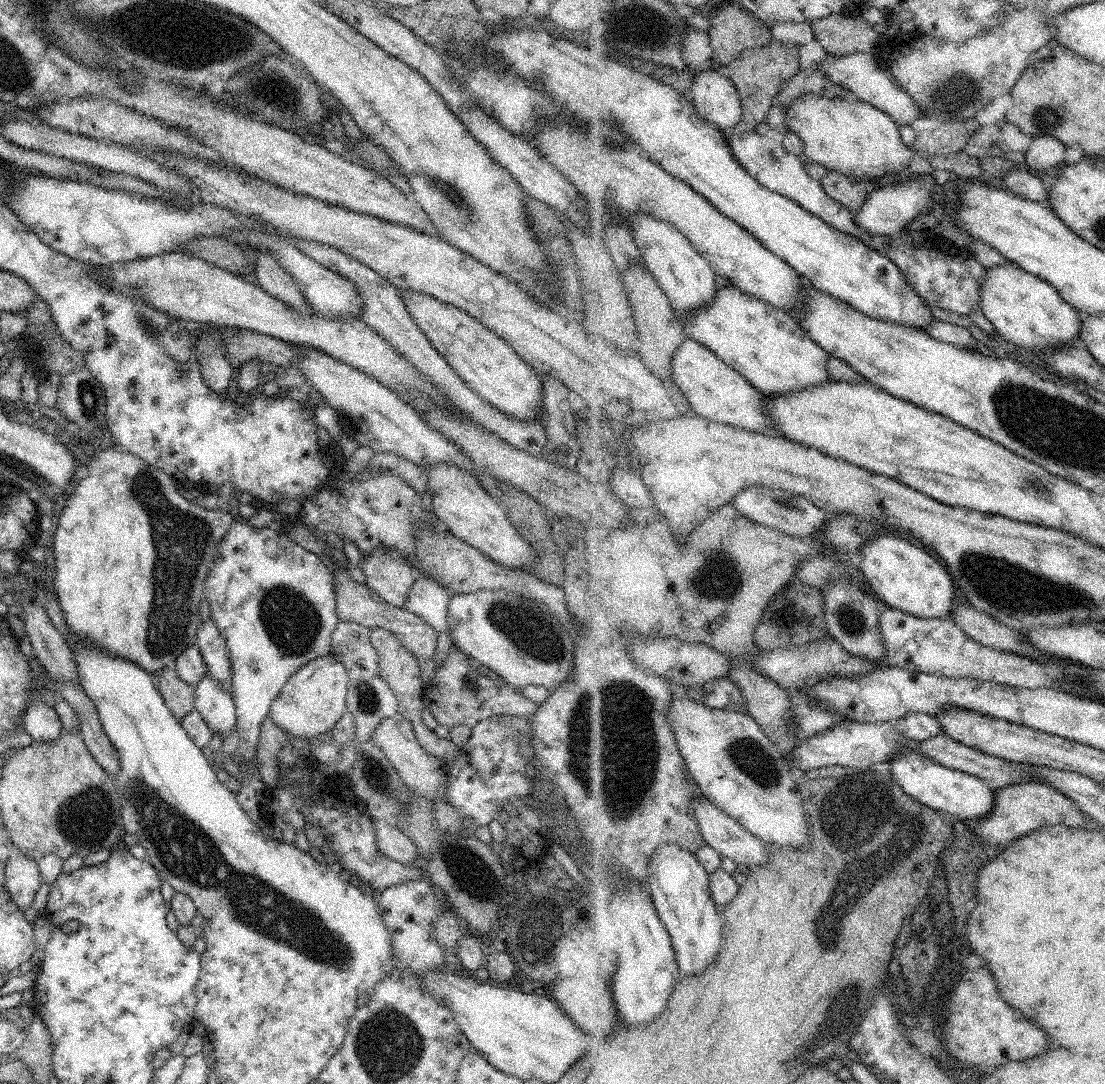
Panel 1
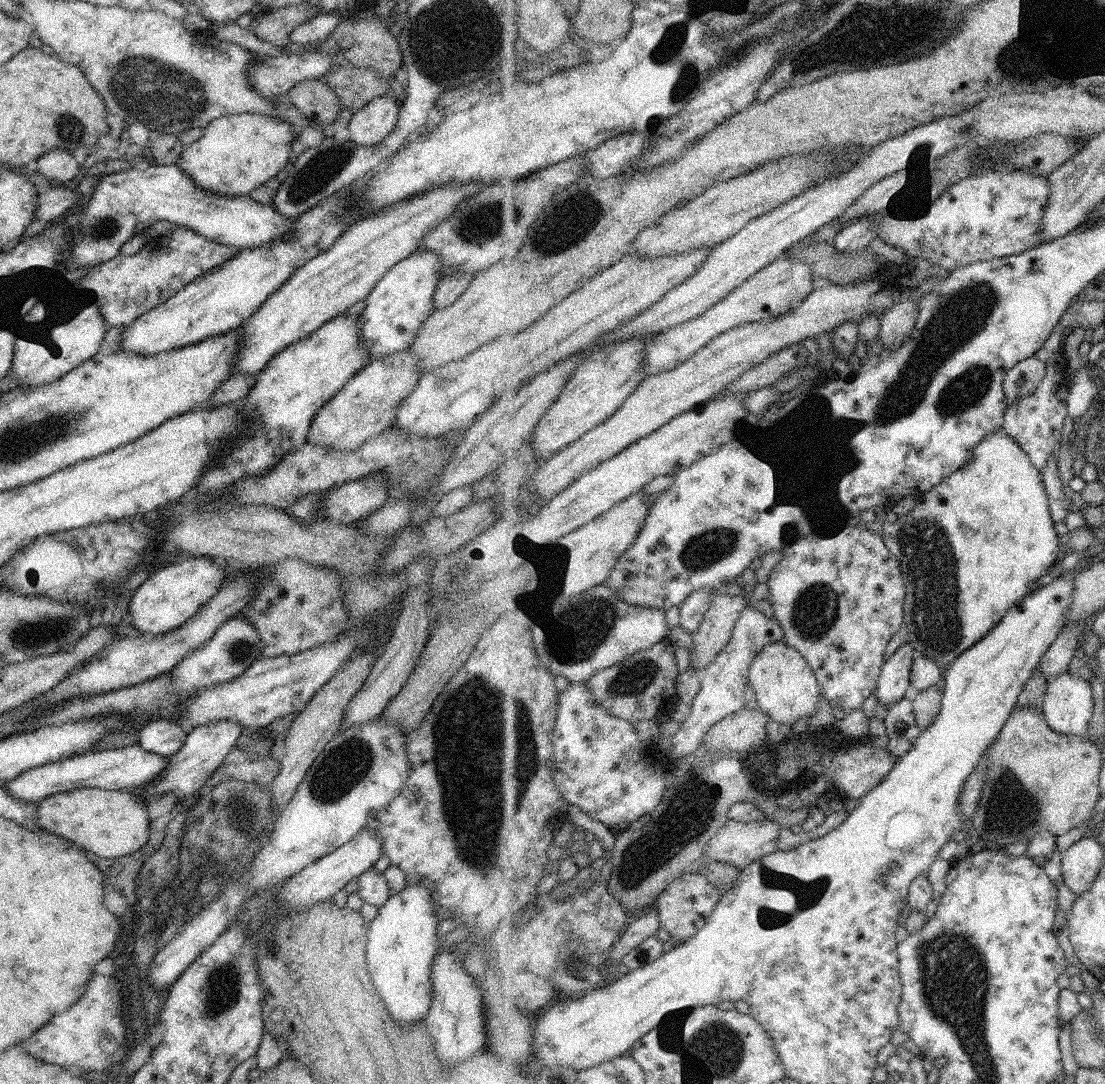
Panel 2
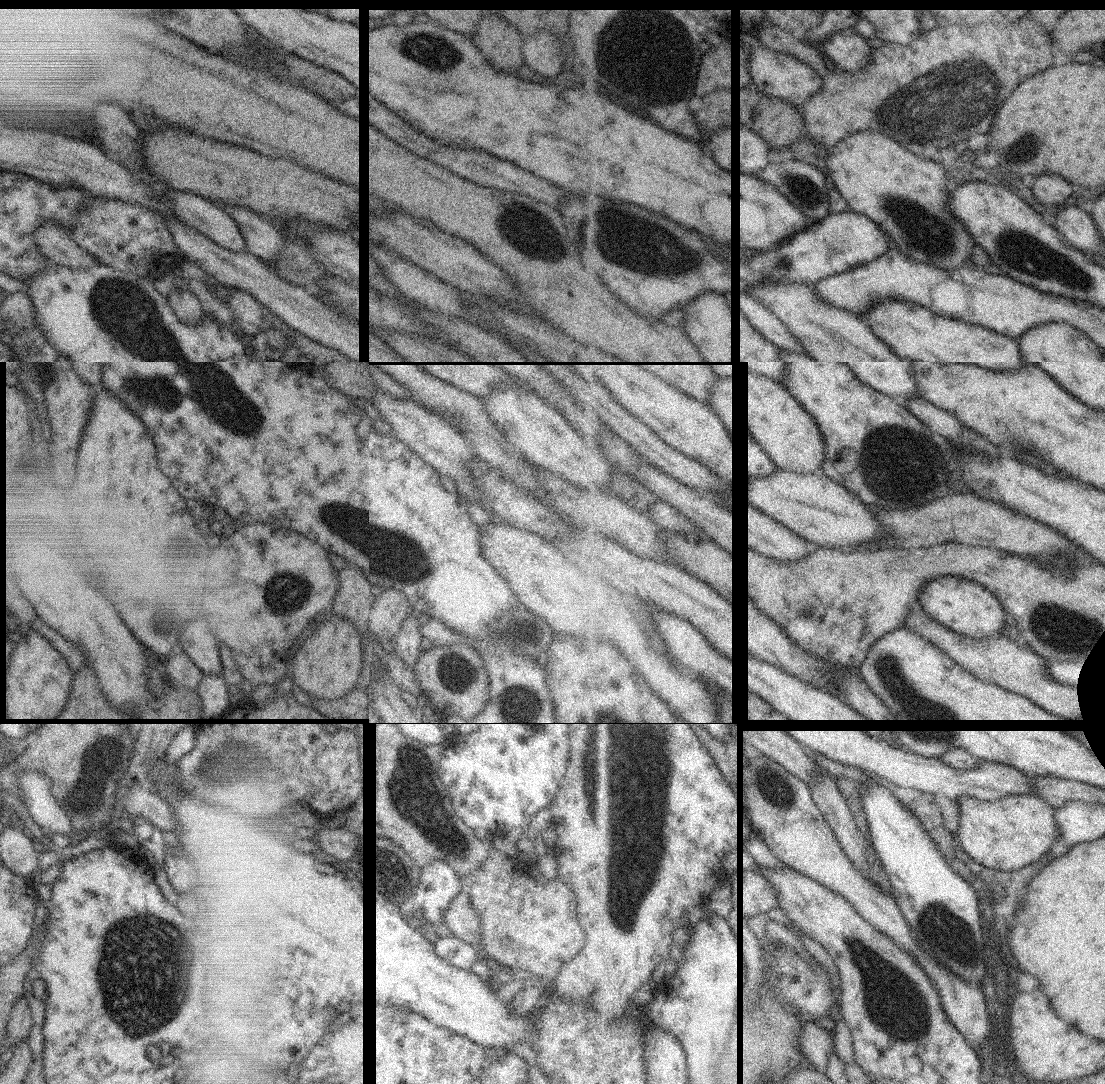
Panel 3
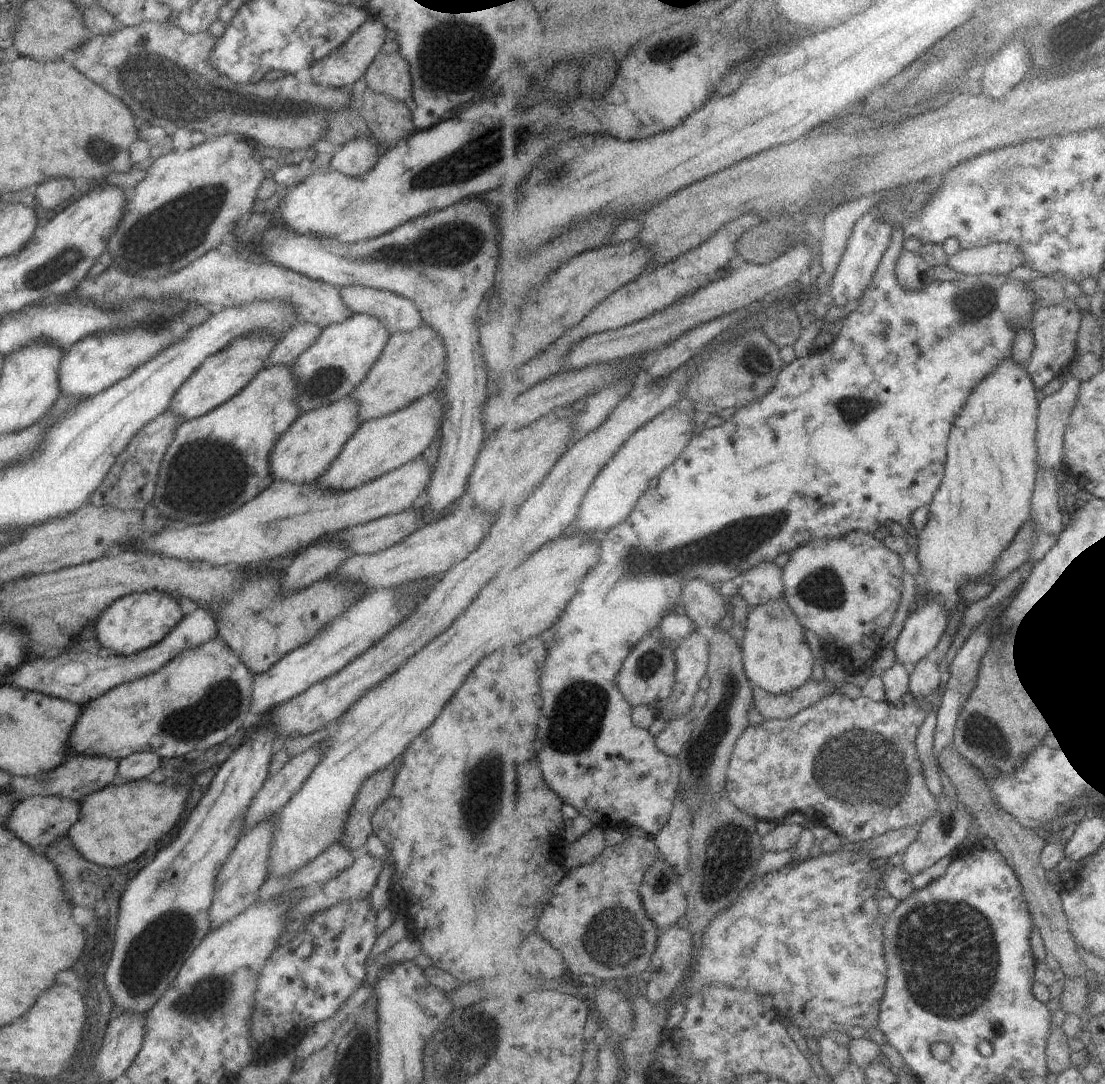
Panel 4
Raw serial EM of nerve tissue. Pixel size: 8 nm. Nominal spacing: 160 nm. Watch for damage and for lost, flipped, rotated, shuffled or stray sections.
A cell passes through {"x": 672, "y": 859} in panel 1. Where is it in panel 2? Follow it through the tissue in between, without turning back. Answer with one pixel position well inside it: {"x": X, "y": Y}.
{"x": 402, "y": 941}

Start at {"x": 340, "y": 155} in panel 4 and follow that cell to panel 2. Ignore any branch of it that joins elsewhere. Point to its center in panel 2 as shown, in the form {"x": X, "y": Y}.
{"x": 369, "y": 126}

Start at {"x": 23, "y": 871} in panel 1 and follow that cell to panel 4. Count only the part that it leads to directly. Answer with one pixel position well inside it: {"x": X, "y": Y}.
{"x": 1089, "y": 836}

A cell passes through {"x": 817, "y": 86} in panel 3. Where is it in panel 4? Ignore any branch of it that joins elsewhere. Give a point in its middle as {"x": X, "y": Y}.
{"x": 341, "y": 67}

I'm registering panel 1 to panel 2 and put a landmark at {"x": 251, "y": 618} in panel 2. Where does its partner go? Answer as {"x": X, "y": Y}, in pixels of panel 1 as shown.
{"x": 853, "y": 618}

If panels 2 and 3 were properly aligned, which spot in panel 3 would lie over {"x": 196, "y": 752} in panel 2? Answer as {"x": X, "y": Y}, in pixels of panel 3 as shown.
{"x": 914, "y": 760}

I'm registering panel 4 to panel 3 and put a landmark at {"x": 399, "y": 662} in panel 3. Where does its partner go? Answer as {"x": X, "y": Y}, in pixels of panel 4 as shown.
{"x": 699, "y": 659}

